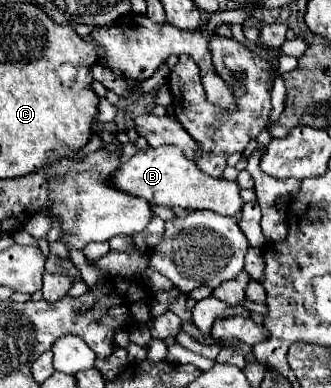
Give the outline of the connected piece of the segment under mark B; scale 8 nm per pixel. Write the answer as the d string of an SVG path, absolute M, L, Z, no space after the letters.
M162 145L162 147L148 147L144 151L138 151L130 161L122 163L114 177L112 183L136 197L144 197L150 203L156 205L166 205L166 207L182 207L182 209L210 209L218 215L228 215L236 217L242 207L244 199L240 197L240 185L236 181L228 181L224 177L210 177L204 171L196 167L194 161L186 159L180 149L172 145Z

